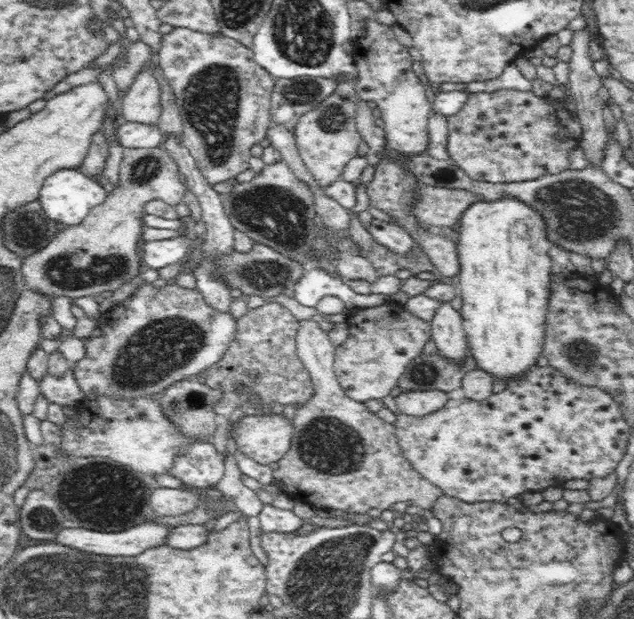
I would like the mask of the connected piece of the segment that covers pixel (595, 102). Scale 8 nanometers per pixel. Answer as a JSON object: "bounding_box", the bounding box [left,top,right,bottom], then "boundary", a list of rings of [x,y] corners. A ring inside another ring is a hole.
{"bounding_box":[566,29,608,167],"boundary":[[[581,29],[574,32],[573,40],[570,44],[573,49],[573,56],[568,62],[569,82],[566,85],[574,96],[576,105],[576,114],[582,127],[582,136],[579,138],[579,148],[583,149],[583,155],[587,159],[587,166],[601,167],[605,158],[605,149],[608,143],[605,124],[603,120],[602,104],[603,100],[599,96],[599,89],[602,85],[602,79],[593,69],[593,60],[589,57],[590,32]]]}

